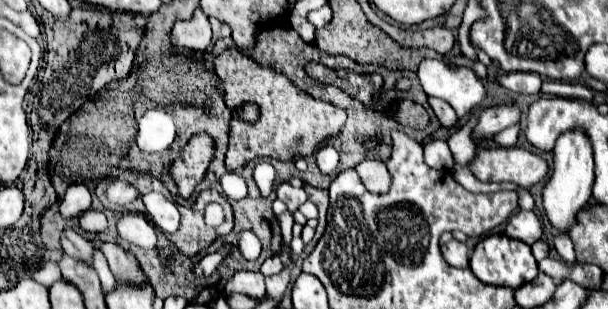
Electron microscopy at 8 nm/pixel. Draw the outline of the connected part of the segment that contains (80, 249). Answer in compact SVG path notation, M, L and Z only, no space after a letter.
M68 228L62 232L62 248L64 248L64 254L68 254L70 258L92 266L92 254L94 254L96 246L92 240L80 236L76 230Z

